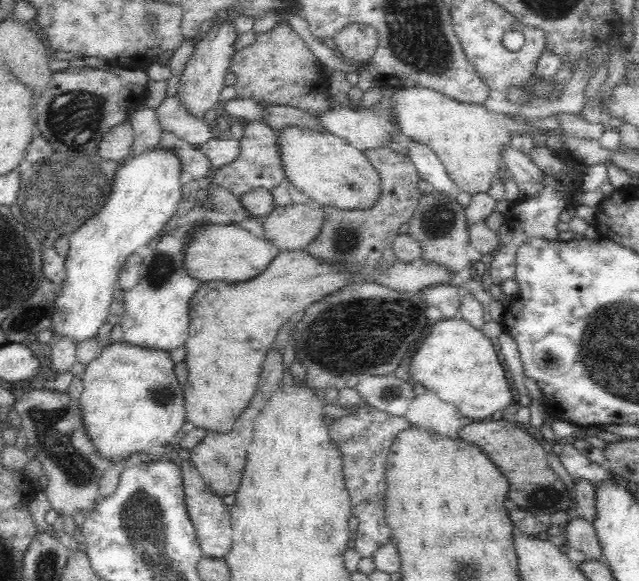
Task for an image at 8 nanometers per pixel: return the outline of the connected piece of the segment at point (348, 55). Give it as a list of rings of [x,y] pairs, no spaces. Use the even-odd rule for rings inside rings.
[[[352,23],[338,31],[333,37],[334,45],[343,61],[365,63],[372,57],[377,48],[377,33],[370,25]]]

